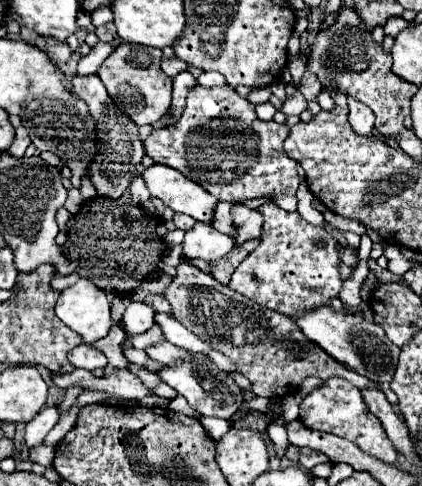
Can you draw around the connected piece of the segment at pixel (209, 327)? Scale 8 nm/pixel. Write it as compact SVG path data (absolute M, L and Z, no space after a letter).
M189 261L177 267L177 277L167 287L165 299L173 307L173 317L205 343L211 343L221 353L225 353L251 381L253 393L259 397L285 397L287 393L295 391L305 377L311 375L319 379L343 377L359 389L363 389L365 385L375 385L367 377L357 375L343 365L337 365L333 357L317 349L317 345L313 345L311 341L305 341L303 333L297 329L291 317L249 301L241 293L221 285L219 281L213 281L209 273L195 269Z

